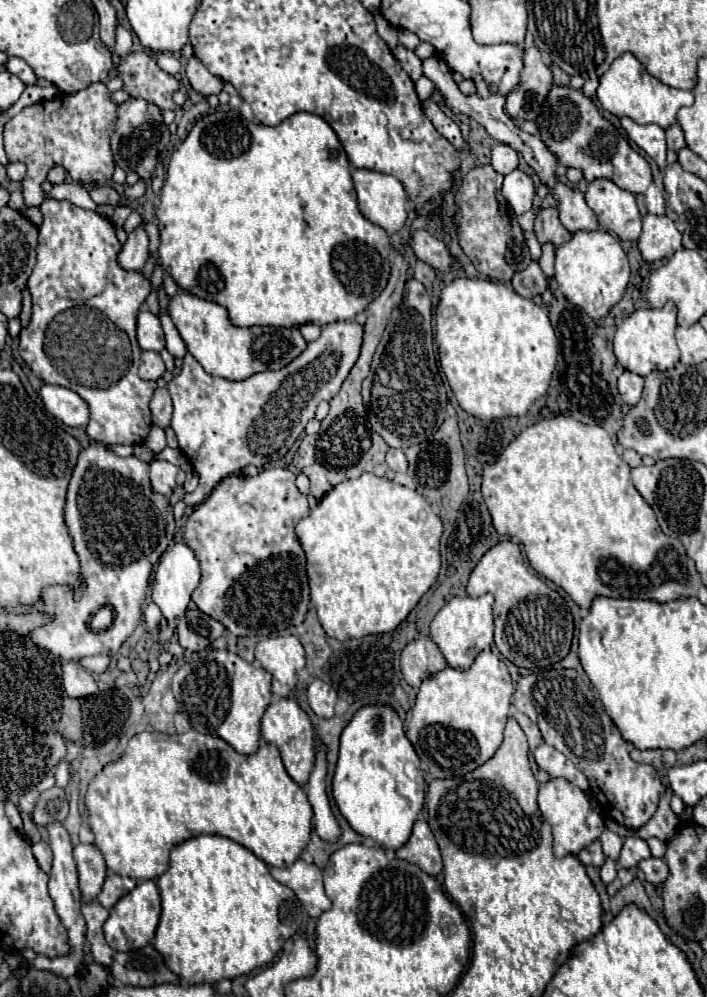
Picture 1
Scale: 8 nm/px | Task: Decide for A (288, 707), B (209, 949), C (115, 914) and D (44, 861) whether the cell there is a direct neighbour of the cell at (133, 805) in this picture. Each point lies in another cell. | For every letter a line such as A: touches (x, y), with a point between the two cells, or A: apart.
A: touches (283, 763)
B: touches (218, 835)
C: touches (146, 879)
D: apart

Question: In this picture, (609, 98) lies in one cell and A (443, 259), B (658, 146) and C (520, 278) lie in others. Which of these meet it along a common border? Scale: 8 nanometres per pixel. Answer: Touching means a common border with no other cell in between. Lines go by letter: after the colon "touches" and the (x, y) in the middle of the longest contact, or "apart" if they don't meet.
A: apart
B: touches (641, 123)
C: apart

